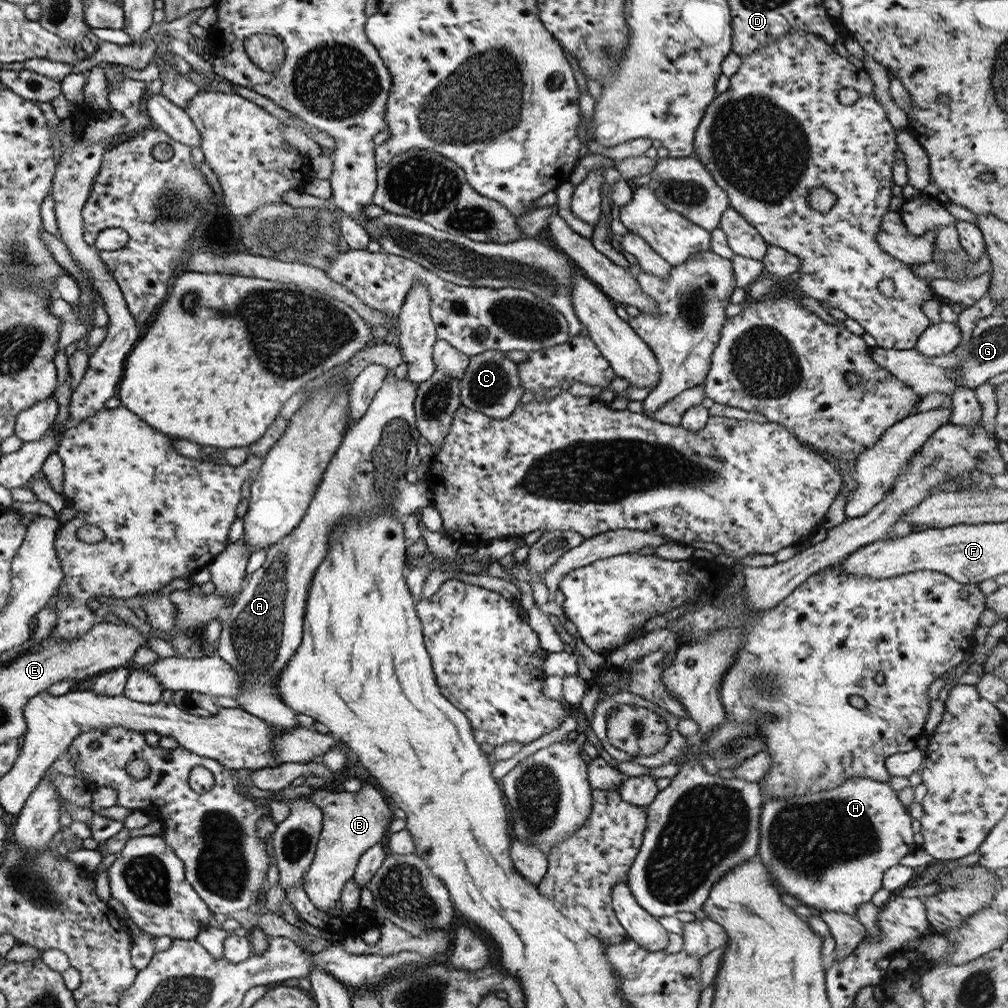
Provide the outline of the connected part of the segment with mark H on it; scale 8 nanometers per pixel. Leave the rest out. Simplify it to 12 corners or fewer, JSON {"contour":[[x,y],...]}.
{"contour":[[888,782],[763,801],[779,892],[854,915],[917,847]]}

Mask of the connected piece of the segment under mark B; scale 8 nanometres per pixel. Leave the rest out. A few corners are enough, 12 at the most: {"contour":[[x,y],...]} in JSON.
{"contour":[[367,782],[316,788],[320,835],[302,885],[328,911],[393,815]]}

